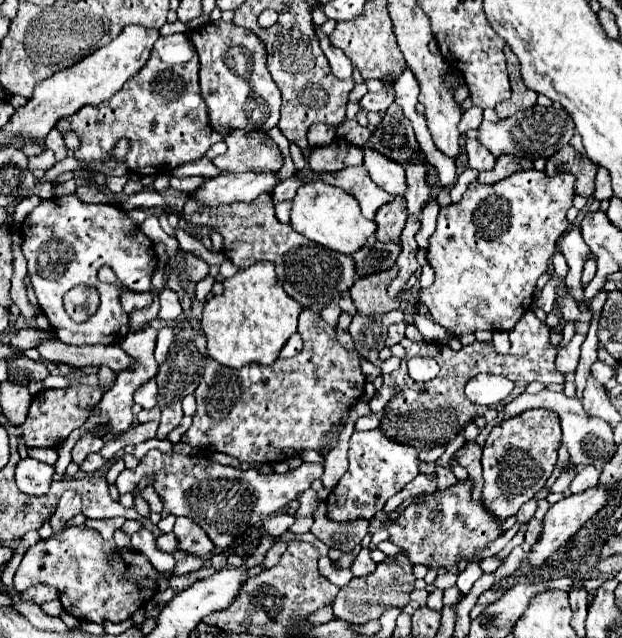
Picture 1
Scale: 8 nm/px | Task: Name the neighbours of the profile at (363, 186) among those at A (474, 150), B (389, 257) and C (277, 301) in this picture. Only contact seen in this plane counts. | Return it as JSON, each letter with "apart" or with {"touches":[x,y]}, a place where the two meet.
{"A":"apart","B":"apart","C":"apart"}

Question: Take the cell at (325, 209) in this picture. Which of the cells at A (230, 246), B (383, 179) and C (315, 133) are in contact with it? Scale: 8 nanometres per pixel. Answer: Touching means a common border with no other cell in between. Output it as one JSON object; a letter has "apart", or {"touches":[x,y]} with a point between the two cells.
{"A":{"touches":[316,242]},"B":"apart","C":"apart"}

